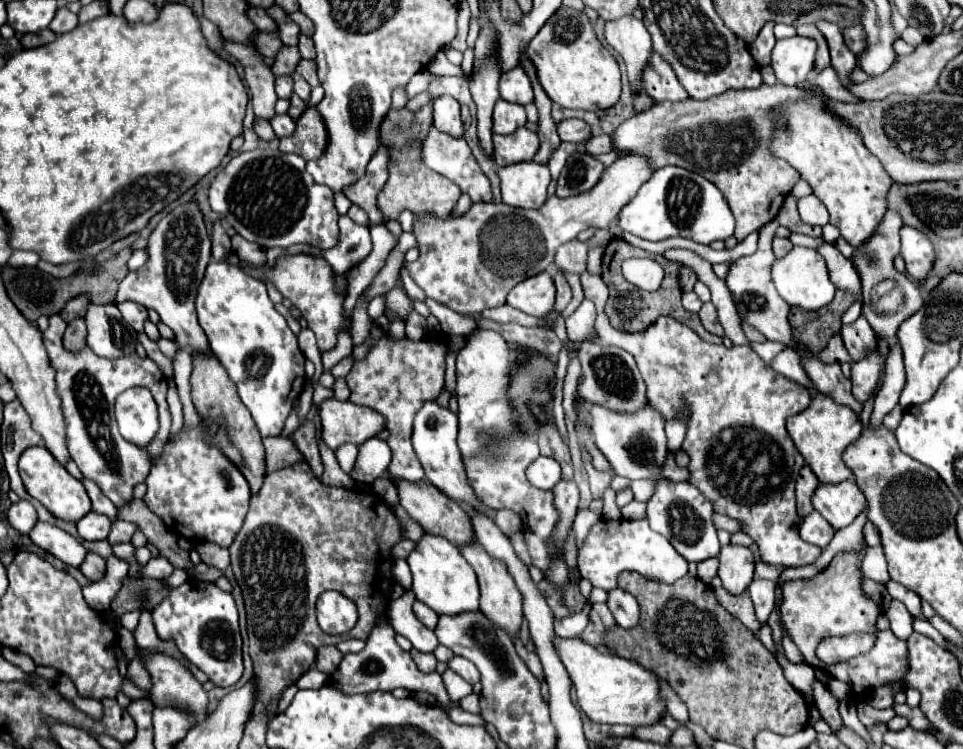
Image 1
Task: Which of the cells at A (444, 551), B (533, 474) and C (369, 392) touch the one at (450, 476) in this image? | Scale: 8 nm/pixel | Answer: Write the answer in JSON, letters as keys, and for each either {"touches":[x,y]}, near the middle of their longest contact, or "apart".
{"A":"apart","B":"apart","C":{"touches":[411,436]}}

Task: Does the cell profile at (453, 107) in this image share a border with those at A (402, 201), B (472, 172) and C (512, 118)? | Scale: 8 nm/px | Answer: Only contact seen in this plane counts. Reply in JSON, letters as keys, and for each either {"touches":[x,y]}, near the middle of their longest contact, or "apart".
{"A":{"touches":[432,113]},"B":{"touches":[446,132]},"C":"apart"}

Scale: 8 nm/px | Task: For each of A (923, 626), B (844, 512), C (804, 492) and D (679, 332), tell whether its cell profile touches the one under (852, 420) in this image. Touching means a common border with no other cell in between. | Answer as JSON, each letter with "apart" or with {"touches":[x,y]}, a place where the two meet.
{"A":"apart","B":{"touches":[837,483]},"C":{"touches":[813,472]},"D":{"touches":[789,434]}}

